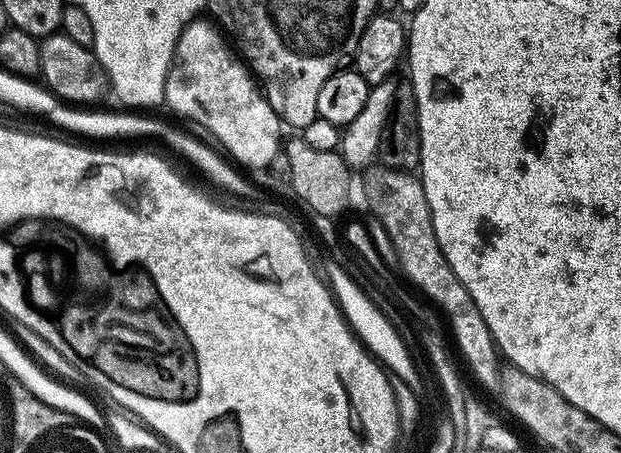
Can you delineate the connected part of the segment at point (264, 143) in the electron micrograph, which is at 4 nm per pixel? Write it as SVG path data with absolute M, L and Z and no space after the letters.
M192 22L180 33L180 41L174 50L174 60L166 78L165 106L171 107L176 114L183 115L184 118L191 119L194 123L199 123L204 130L210 131L211 137L209 136L209 138L235 164L241 165L243 168L269 168L280 153L278 134L284 131L284 124L272 109L270 102L266 100L266 96L263 95L261 86L256 82L250 68L239 58L235 48L228 42L227 36L213 22L210 22L211 24L202 22Z

